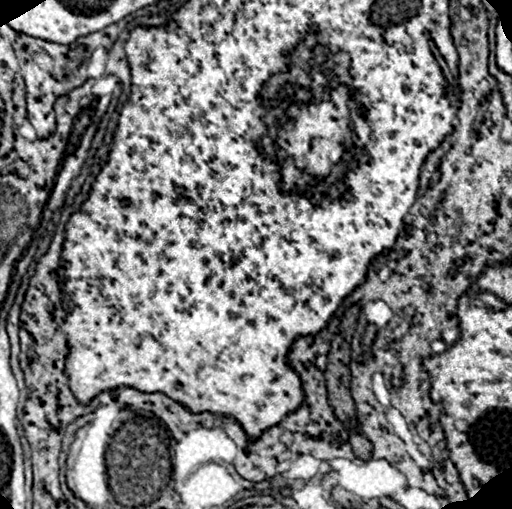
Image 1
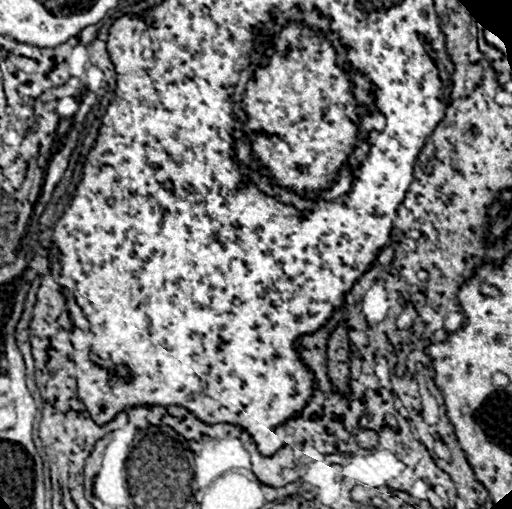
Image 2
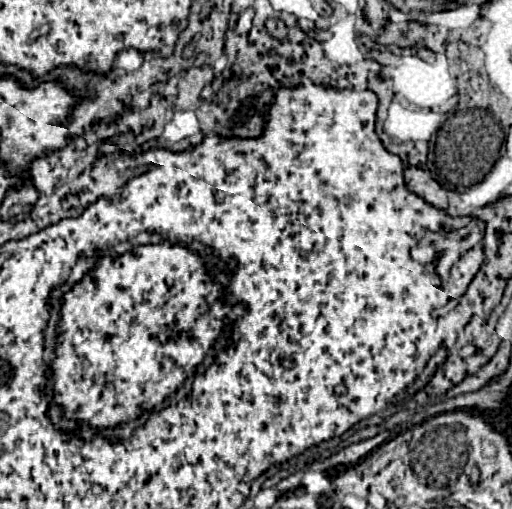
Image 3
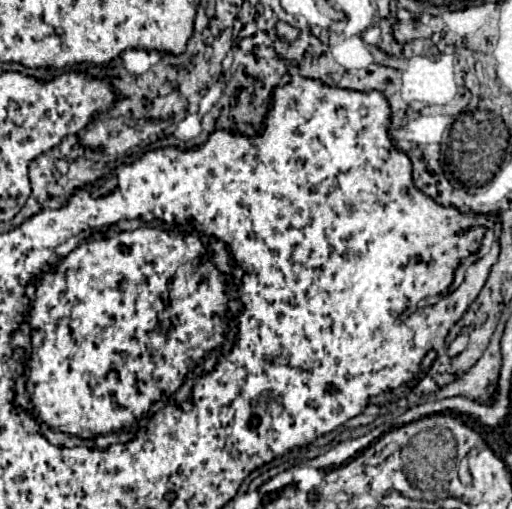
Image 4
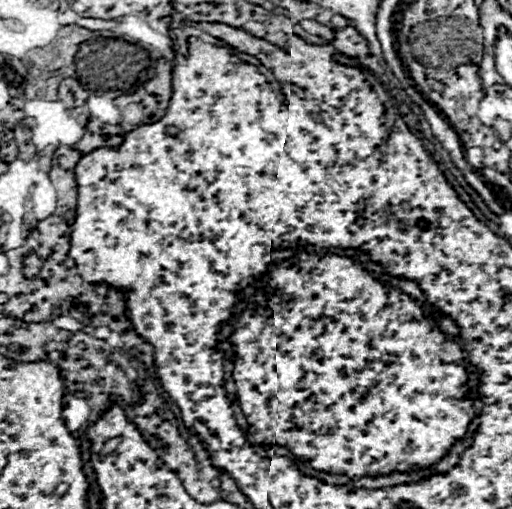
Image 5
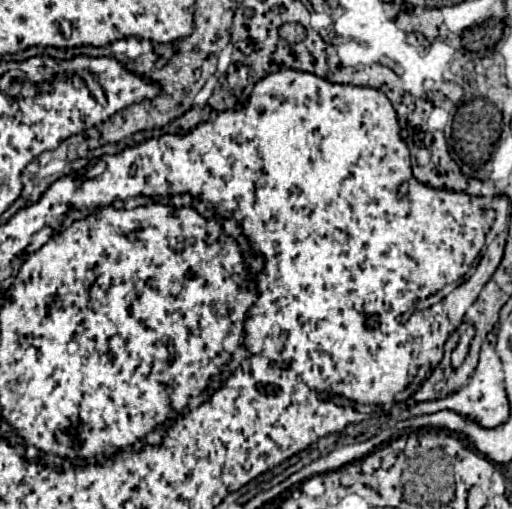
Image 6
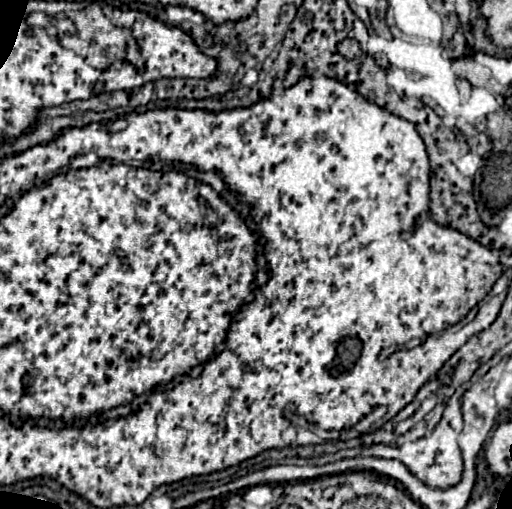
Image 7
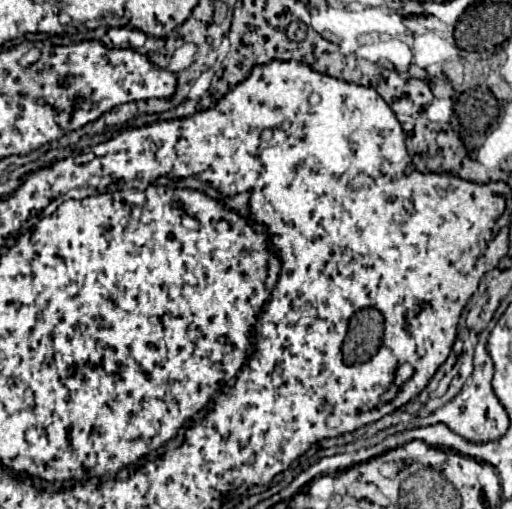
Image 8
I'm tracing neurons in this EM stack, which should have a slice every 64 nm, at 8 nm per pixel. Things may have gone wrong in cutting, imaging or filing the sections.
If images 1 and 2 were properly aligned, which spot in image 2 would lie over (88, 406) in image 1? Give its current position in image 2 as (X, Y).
(104, 419)

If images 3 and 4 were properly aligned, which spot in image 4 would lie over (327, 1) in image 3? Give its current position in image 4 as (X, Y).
(336, 6)

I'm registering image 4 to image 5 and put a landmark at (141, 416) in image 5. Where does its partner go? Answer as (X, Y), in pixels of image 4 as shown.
(123, 120)

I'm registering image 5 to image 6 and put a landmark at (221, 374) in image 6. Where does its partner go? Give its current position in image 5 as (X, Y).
(380, 262)

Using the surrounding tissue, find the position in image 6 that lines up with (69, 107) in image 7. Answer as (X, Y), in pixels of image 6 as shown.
(38, 158)

